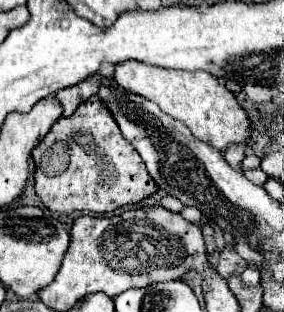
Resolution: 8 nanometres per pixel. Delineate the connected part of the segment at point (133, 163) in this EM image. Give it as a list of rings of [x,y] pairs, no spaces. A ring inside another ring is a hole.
[[[99,95],[81,103],[71,117],[59,117],[43,141],[31,151],[31,157],[35,163],[35,191],[43,205],[57,213],[69,215],[83,209],[111,213],[119,207],[139,203],[159,189],[147,173],[141,155],[121,135],[117,121],[101,103]]]

